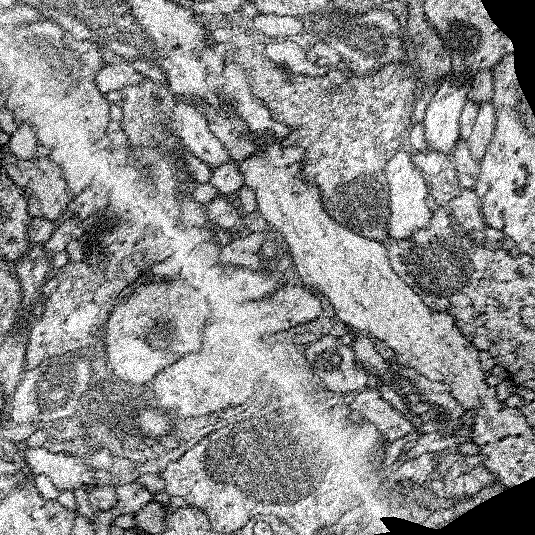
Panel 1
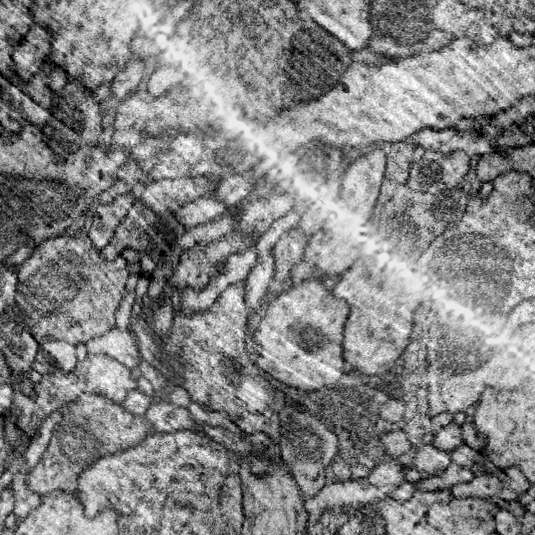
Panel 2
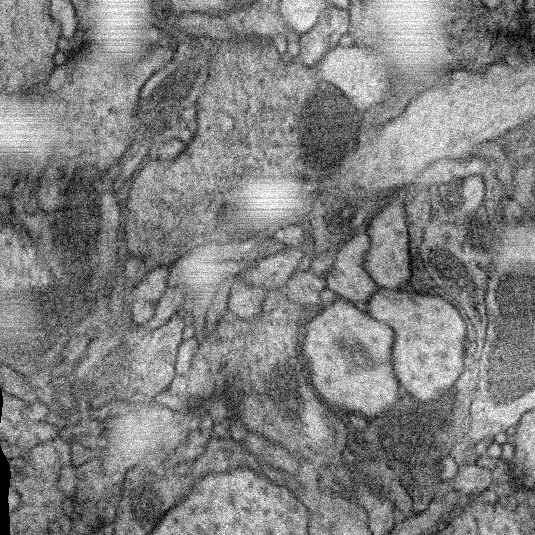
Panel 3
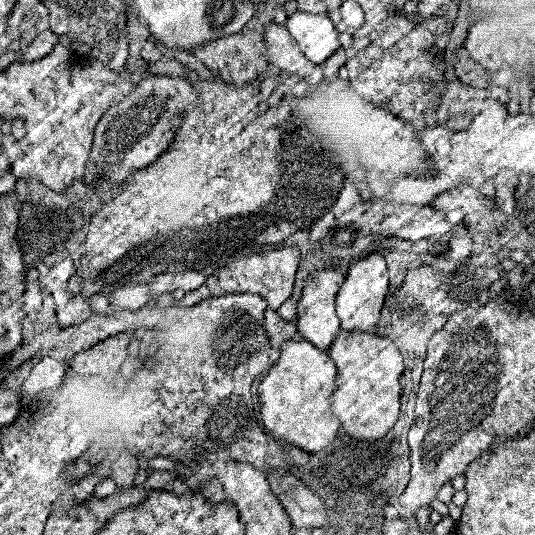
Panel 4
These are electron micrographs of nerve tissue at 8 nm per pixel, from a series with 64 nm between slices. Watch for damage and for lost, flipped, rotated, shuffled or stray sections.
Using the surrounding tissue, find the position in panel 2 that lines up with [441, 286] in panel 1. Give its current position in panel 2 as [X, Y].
[424, 29]

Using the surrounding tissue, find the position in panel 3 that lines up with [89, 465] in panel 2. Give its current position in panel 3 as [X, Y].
[158, 523]

